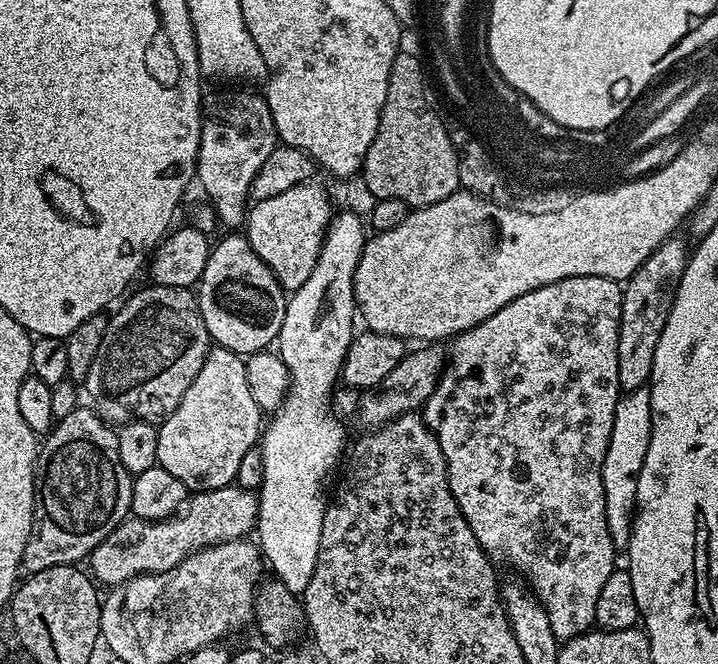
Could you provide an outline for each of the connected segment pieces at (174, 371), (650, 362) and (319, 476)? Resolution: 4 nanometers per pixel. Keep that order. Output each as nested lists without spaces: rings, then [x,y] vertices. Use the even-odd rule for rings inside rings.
[[[152,284],[147,287],[148,288],[142,289],[141,292],[134,293],[135,291],[133,291],[131,295],[123,301],[125,304],[122,305],[116,313],[111,313],[108,321],[108,329],[102,338],[102,346],[98,350],[98,354],[90,366],[90,374],[82,382],[83,387],[88,387],[88,396],[92,399],[89,400],[91,407],[95,408],[96,413],[101,416],[102,419],[107,420],[108,423],[113,426],[126,424],[129,420],[151,420],[153,422],[163,422],[167,416],[174,414],[178,402],[182,402],[182,394],[186,394],[190,382],[194,382],[194,378],[198,378],[198,370],[202,370],[202,362],[208,356],[210,337],[206,330],[206,322],[200,313],[200,301],[197,293],[191,288],[175,288],[174,286],[162,286],[161,284]]]
[[[673,234],[638,266],[638,270],[623,285],[624,297],[620,307],[620,329],[618,330],[618,382],[625,393],[645,387],[652,379],[654,366],[654,350],[658,346],[658,338],[662,338],[662,326],[666,326],[666,318],[670,314],[670,306],[676,297],[676,288],[682,282],[684,268],[688,265],[690,255],[689,245],[679,240],[679,235]]]
[[[340,210],[333,215],[322,242],[318,262],[314,270],[296,292],[287,297],[286,318],[278,337],[278,354],[288,371],[289,386],[284,401],[276,409],[272,420],[267,421],[258,447],[262,450],[263,473],[262,486],[258,490],[255,535],[260,535],[258,547],[272,568],[271,575],[281,580],[286,590],[302,594],[314,574],[318,562],[318,550],[322,538],[322,518],[326,507],[323,480],[332,472],[332,467],[340,460],[340,451],[344,448],[344,424],[338,417],[332,416],[332,387],[341,379],[344,359],[354,335],[352,323],[357,323],[356,295],[354,294],[354,274],[360,261],[360,255],[366,243],[364,236],[366,224],[357,213]]]

